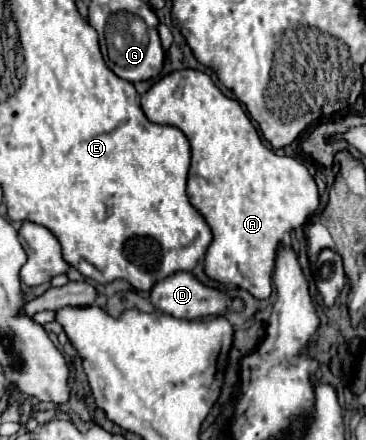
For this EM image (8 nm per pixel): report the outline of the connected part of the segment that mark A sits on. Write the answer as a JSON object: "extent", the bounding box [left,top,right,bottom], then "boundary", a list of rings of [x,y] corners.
{"extent":[141,70,319,300],"boundary":[[[179,70],[165,76],[141,96],[141,108],[151,122],[175,126],[191,142],[191,170],[187,180],[189,202],[203,214],[205,220],[209,220],[209,226],[213,228],[213,242],[205,254],[205,274],[227,288],[243,288],[259,300],[269,298],[279,246],[289,232],[305,224],[319,206],[317,186],[307,168],[295,158],[277,156],[263,146],[241,104],[221,94],[213,80],[199,70]]]}

